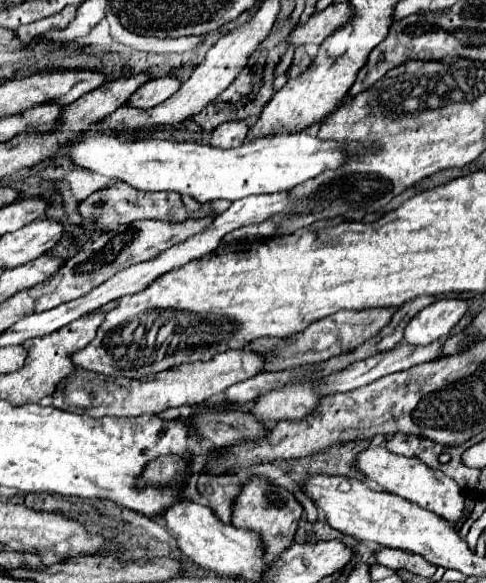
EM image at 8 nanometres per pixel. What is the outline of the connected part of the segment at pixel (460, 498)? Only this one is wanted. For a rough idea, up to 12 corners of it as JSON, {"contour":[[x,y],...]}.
{"contour":[[382,446],[358,454],[356,468],[384,492],[462,518],[458,484],[422,460]]}

